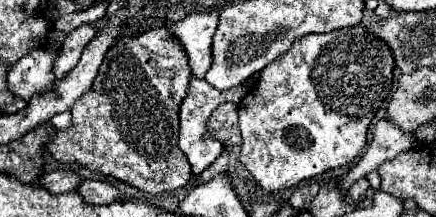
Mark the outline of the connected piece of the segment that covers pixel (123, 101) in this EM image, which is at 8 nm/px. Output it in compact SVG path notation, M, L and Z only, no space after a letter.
M165 24L142 31L134 39L132 37L122 39L118 45L108 49L90 91L84 93L72 105L70 127L56 133L54 139L46 145L46 149L60 165L78 163L94 173L110 175L146 193L158 195L164 191L184 187L186 181L192 177L192 173L186 155L178 147L178 131L180 131L178 113L186 97L188 83L190 83L188 55L178 37L170 33Z

